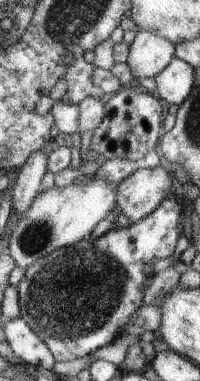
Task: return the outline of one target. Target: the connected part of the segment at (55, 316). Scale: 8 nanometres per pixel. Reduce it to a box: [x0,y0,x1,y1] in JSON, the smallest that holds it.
[17,195,183,361]

